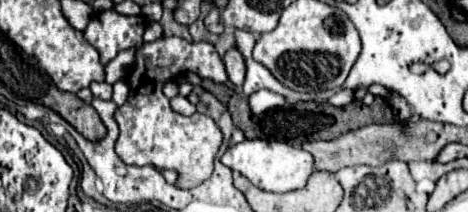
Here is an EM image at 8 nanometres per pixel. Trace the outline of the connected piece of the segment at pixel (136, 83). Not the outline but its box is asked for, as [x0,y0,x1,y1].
[114,38,228,188]

